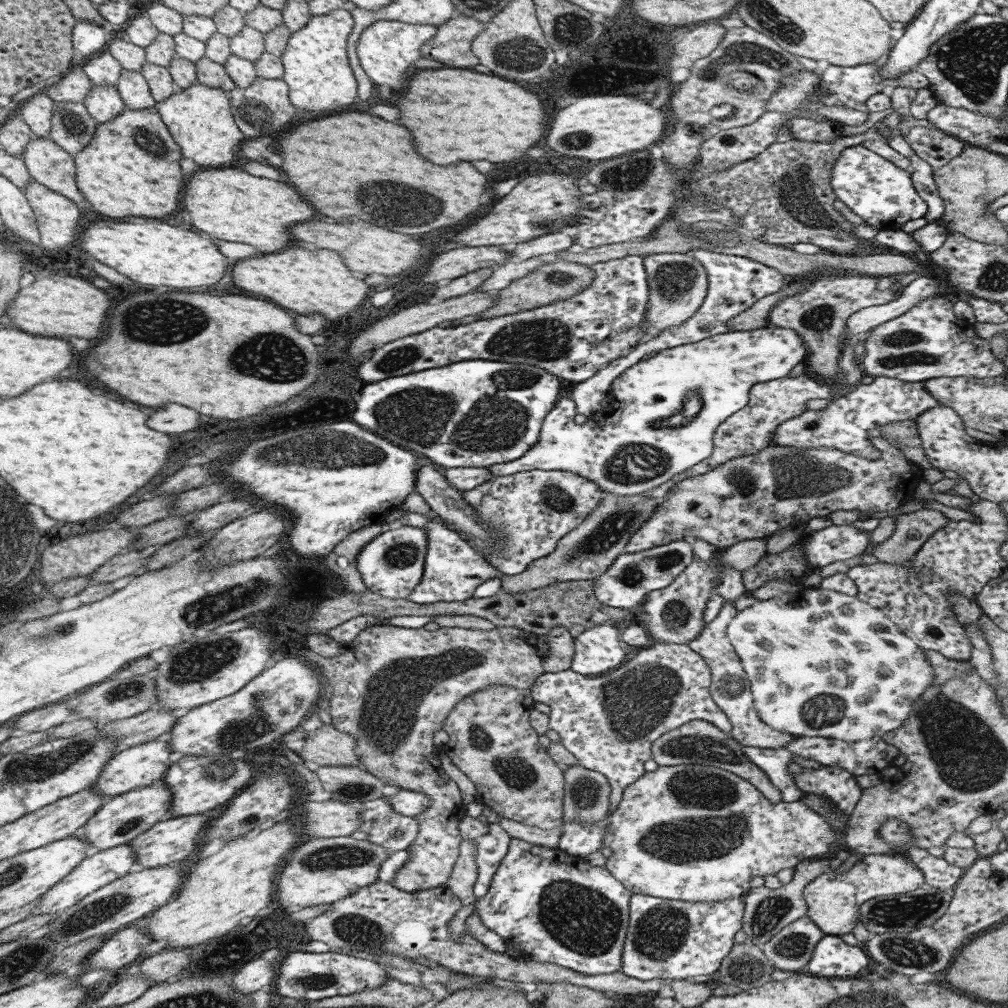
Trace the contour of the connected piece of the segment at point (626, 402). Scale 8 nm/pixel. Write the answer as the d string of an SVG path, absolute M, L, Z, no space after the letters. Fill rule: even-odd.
M770 326L718 334L701 342L662 350L616 377L611 387L612 403L602 408L602 412L594 413L584 424L574 423L571 398L560 398L543 420L538 442L522 458L490 466L490 472L505 477L530 470L564 470L579 474L595 482L600 490L616 496L649 492L712 454L716 427L748 404L753 385L786 377L797 364L805 362L807 356L806 344L796 332Z

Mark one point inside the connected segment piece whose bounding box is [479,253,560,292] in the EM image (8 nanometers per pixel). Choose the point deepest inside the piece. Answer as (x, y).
(513, 270)

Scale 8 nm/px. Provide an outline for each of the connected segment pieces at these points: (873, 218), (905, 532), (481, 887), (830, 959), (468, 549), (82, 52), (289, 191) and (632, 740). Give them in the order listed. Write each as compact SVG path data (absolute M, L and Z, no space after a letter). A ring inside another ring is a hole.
M863 144L845 148L831 170L831 187L838 201L852 209L863 222L883 229L900 230L905 222L922 218L927 202L916 192L911 173L884 159Z
M921 509L915 512L901 513L893 517L884 517L879 520L877 528L870 533L871 544L869 548L862 554L851 558L850 560L838 560L832 562L819 569L822 578L829 577L836 573L846 573L850 568L856 565L870 565L880 562L898 565L899 563L909 560L913 557L920 547L928 540L931 534L934 534L938 529L946 528L951 521L944 516L940 511L934 509Z
M489 824L488 835L474 840L477 846L475 861L478 867L478 879L473 887L476 901L488 892L495 872L508 852L510 840L511 837L499 824Z
M825 934L813 950L808 972L818 977L850 978L870 964L868 958L862 949L846 944L841 936Z
M427 521L423 525L427 534L427 551L420 584L407 596L410 602L434 605L438 602L468 600L474 590L488 578L504 575L485 561L483 555L470 542L463 540L458 531L445 528L442 522Z
M82 19L77 20L72 31L74 55L84 63L89 56L107 49L112 39L112 32L104 30L103 26Z
M235 167L201 168L192 174L186 185L183 186L181 198L184 208L188 210L196 230L206 232L214 238L226 240L226 242L244 242L254 246L260 252L278 252L288 246L288 240L292 238L292 245L295 244L292 234L288 234L288 226L300 224L314 219L314 208L298 196L298 192L282 182L274 182L268 178L250 176L243 169Z
M655 642L638 648L636 656L624 666L596 677L586 677L573 670L542 673L531 686L535 702L550 706L549 728L559 734L561 743L584 768L604 774L611 785L610 813L614 813L624 789L646 774L645 762L651 758L652 743L665 732L691 720L710 721L731 735L732 725L726 713L711 699L711 668L694 649L684 644Z

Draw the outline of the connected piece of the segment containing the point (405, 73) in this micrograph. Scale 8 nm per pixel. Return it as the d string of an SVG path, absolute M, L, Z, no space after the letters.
M382 19L374 21L363 30L356 45L360 61L359 66L376 84L388 84L394 92L402 92L406 88L408 78L414 74L414 62L420 60L423 44L436 34L434 25L422 23L408 24L397 20Z

